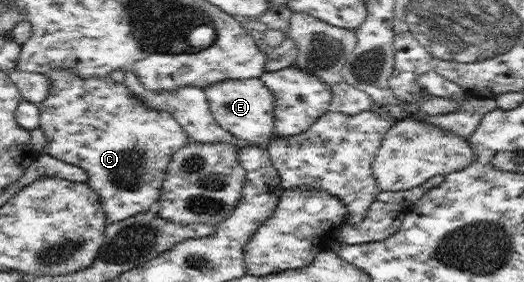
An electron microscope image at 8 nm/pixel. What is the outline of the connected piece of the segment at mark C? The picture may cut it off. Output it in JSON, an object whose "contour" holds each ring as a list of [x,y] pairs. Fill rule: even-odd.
{"contour":[[[54,68],[45,74],[51,89],[48,97],[38,105],[39,126],[48,140],[43,153],[86,170],[87,184],[103,203],[107,225],[155,208],[172,156],[191,141],[174,116],[168,111],[147,107],[146,102],[132,95],[124,83],[112,81],[111,76],[84,79],[66,68]]]}

